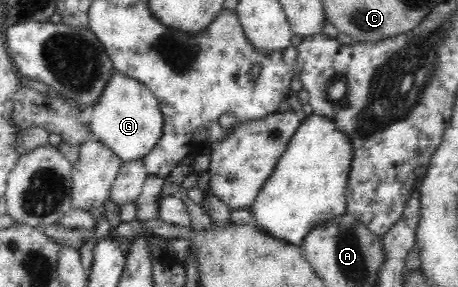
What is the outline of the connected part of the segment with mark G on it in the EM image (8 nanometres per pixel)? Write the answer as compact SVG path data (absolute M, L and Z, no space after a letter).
M119 71L108 79L93 109L89 123L92 137L109 147L122 162L144 158L163 134L163 116L155 95L137 79L129 78Z

